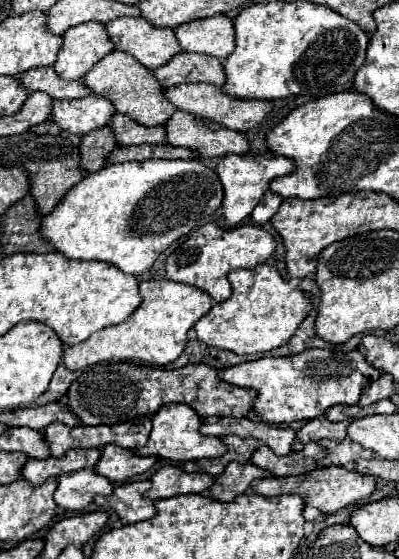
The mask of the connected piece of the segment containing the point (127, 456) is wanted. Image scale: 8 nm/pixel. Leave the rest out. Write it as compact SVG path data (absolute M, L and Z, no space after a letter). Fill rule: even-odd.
M106 445L100 449L100 453L102 455L94 465L94 471L114 483L122 483L134 475L140 475L156 463L156 457L138 457L134 451L118 445Z

